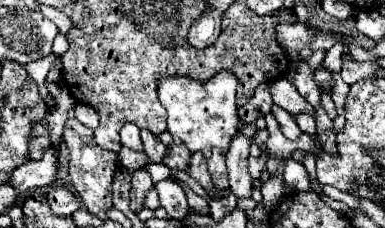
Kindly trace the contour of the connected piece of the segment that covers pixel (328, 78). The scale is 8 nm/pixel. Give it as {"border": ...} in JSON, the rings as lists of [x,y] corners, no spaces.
{"border":[[[318,69],[316,73],[314,73],[314,79],[316,79],[316,83],[320,85],[320,87],[324,87],[326,89],[326,93],[332,93],[332,87],[334,87],[334,79],[332,79],[332,75],[326,71],[326,69]]]}

